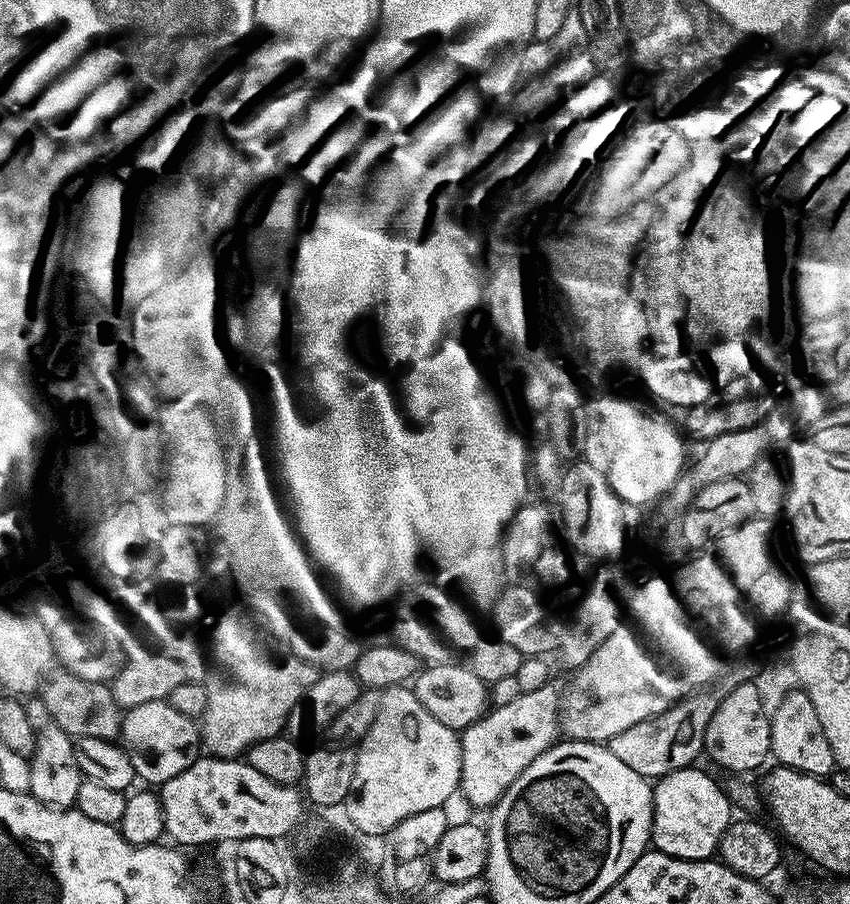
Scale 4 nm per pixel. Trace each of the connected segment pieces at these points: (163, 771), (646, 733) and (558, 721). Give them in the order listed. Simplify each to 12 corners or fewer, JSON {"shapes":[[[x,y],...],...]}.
{"shapes":[[[168,700],[127,709],[137,777],[159,786],[202,755],[197,721]],[[694,692],[606,741],[634,774],[693,767],[721,693]],[[520,692],[460,732],[459,795],[491,809],[562,732],[562,692]]]}

